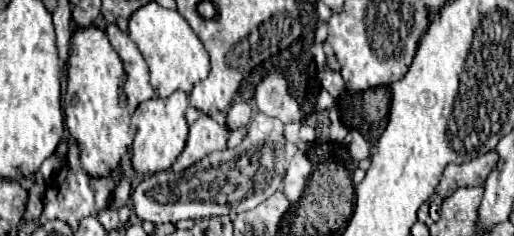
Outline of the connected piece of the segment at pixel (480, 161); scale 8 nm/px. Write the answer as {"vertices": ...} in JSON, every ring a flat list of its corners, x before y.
{"vertices":[[490,150,488,154,482,154,468,164,448,164,436,194,448,198,460,186,482,186,484,178,488,178,488,174,496,168,498,160,498,152]]}

